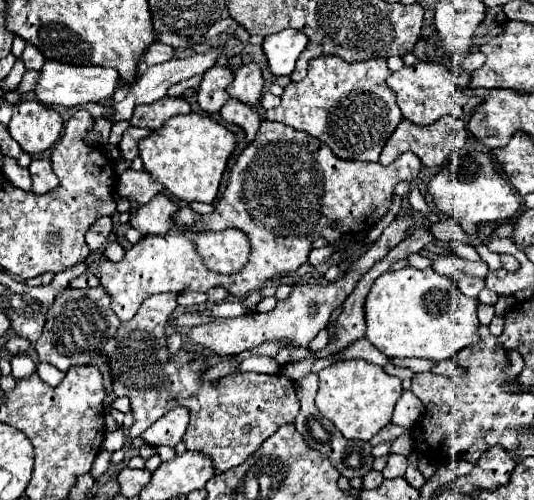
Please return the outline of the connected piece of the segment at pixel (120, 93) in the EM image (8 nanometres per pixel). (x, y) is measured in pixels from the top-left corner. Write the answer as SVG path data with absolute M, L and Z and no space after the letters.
M215 49L215 51L207 51L207 53L197 53L193 57L187 57L187 59L171 59L167 63L161 63L161 65L153 65L149 67L145 73L141 73L141 77L137 77L135 83L129 83L129 85L119 85L113 93L113 103L111 103L111 111L109 111L109 121L111 123L117 123L117 121L129 121L131 115L133 115L133 109L135 105L149 105L149 103L155 103L159 99L165 97L167 89L179 81L185 81L185 79L191 79L195 75L203 75L209 67L215 65L217 57L221 55L221 49Z

